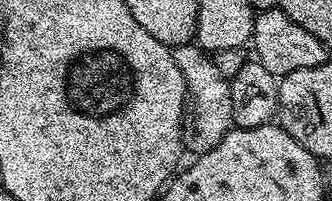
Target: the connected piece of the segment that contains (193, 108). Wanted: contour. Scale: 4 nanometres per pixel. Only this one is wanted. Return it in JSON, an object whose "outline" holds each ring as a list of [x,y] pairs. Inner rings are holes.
{"outline":[[[189,42],[172,48],[174,62],[182,70],[182,78],[188,87],[186,97],[186,119],[184,121],[184,147],[189,153],[199,154],[214,150],[227,132],[232,131],[232,85],[222,74],[218,74],[215,59],[199,44]]]}

